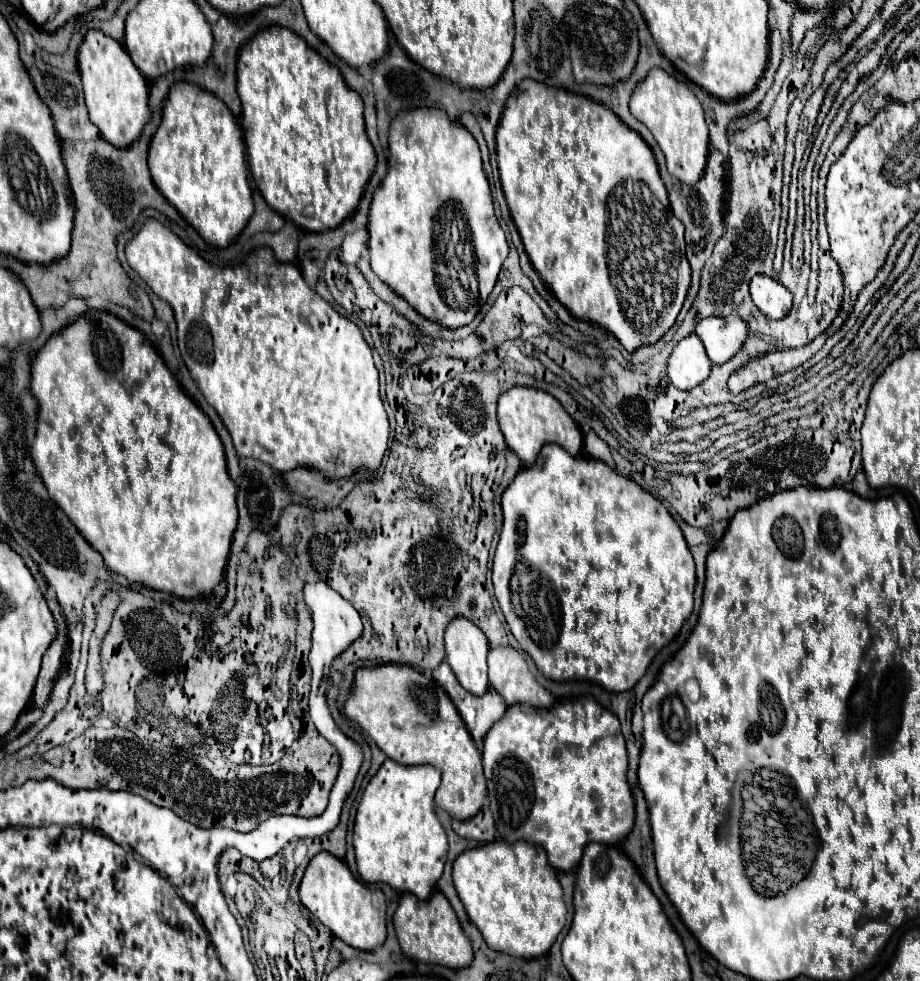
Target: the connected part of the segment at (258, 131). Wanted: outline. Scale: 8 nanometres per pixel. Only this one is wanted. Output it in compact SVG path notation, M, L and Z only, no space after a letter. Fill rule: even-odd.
M279 25L263 27L241 47L237 59L241 127L251 175L271 209L317 233L335 229L357 209L365 183L375 169L375 151L365 133L363 99L341 77L341 71L319 57L297 33Z

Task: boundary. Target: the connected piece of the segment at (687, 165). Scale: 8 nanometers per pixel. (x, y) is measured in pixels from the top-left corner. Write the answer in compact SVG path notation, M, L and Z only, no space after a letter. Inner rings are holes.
M655 67L647 77L635 87L631 101L629 101L631 115L635 115L655 137L657 145L661 147L667 169L673 177L681 183L693 185L705 169L707 155L709 155L709 131L703 119L703 109L695 93L681 81L675 81L663 69Z

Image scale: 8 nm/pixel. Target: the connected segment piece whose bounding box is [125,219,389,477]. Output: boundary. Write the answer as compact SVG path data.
M147 219L139 233L127 243L125 255L129 265L139 273L139 277L151 287L151 291L167 301L175 313L177 321L177 341L179 341L179 351L181 357L197 383L199 391L203 393L205 401L219 413L221 421L225 423L227 431L231 433L235 451L241 457L255 457L261 461L267 461L275 471L289 471L295 467L309 467L309 469L319 469L327 477L349 477L353 471L359 467L367 469L377 469L385 449L387 449L387 437L389 437L389 421L387 413L383 409L383 403L379 399L379 373L373 363L371 347L363 339L361 329L341 317L327 301L321 299L317 291L313 291L305 281L303 275L299 273L299 267L295 263L281 263L277 261L275 253L269 247L259 247L255 253L251 253L251 259L245 261L243 265L235 269L221 269L217 265L207 263L203 257L199 257L191 247L187 247L171 229L167 229L161 221L157 219Z

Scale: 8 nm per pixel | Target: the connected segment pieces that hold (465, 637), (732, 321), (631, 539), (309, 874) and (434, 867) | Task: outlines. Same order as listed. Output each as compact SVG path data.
M457 617L445 629L447 663L451 665L457 681L473 695L483 695L489 687L487 681L487 651L489 641L483 631L471 621Z
M709 317L703 319L695 333L705 345L711 363L725 363L731 359L745 343L747 329L739 317Z
M551 443L549 453L545 453L543 457L545 459L543 459L541 467L521 469L501 497L503 527L501 527L501 539L495 549L495 561L493 561L495 597L501 605L501 611L505 615L505 621L507 621L513 637L529 653L529 657L535 661L537 669L545 677L549 677L553 681L585 679L585 681L601 683L607 691L617 691L617 693L629 691L645 675L645 671L647 671L651 659L657 655L657 651L661 647L665 647L681 631L685 619L693 611L693 589L695 589L693 555L685 543L685 537L683 537L679 525L669 515L669 511L657 499L653 499L649 493L645 493L629 477L615 473L603 461L571 457L563 447L559 447L555 443Z
M321 851L317 853L301 879L299 885L299 897L301 903L327 927L331 933L339 939L343 939L347 945L363 951L371 951L379 947L387 937L387 925L385 925L385 895L381 889L369 889L361 881L357 881L349 867L337 859L335 855Z
M387 759L379 771L371 777L363 799L357 807L355 827L353 827L353 847L357 859L359 875L369 883L387 883L389 887L405 893L415 893L421 899L427 899L435 889L435 881L443 873L443 865L447 859L447 835L435 817L433 795L439 787L441 773L431 765L403 767L391 759Z

